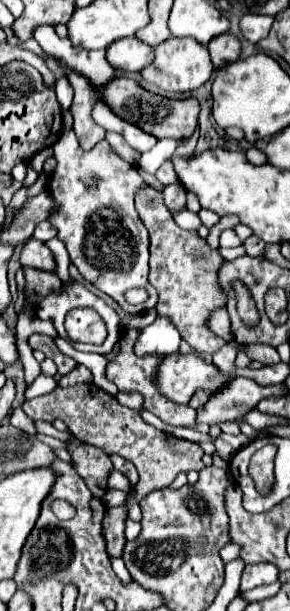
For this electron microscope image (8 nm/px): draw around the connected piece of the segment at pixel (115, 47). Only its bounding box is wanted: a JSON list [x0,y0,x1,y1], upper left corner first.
[106,37,152,71]

